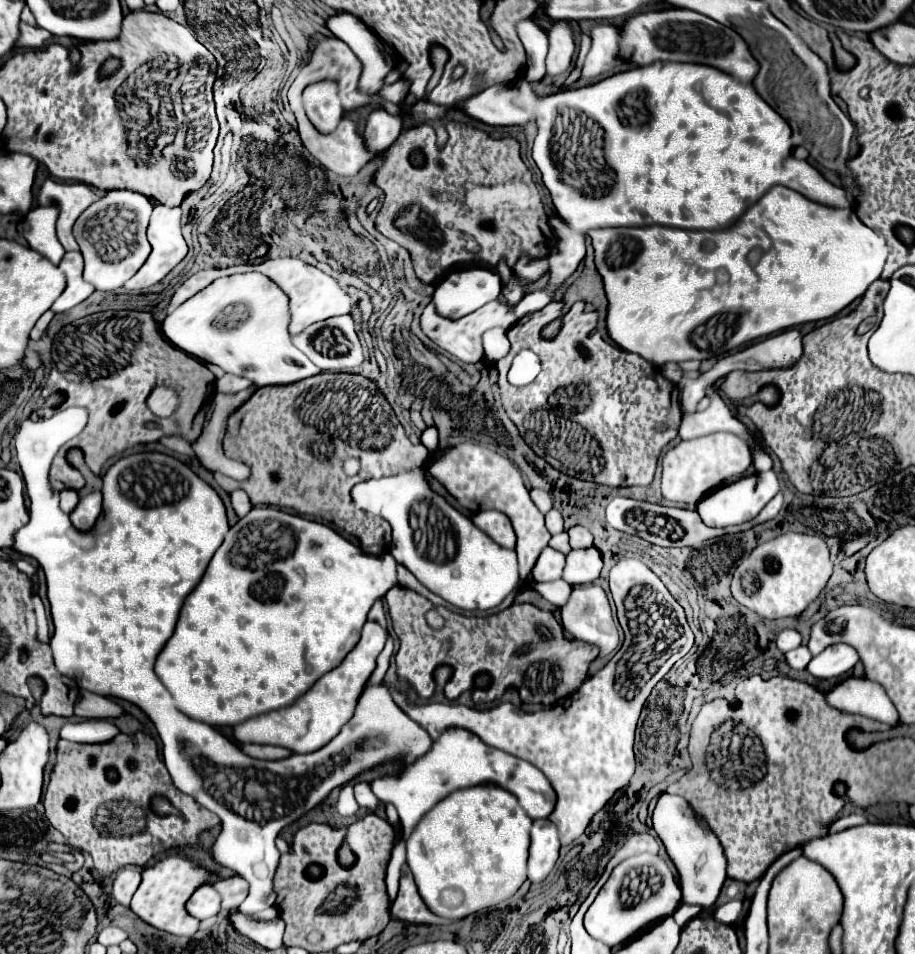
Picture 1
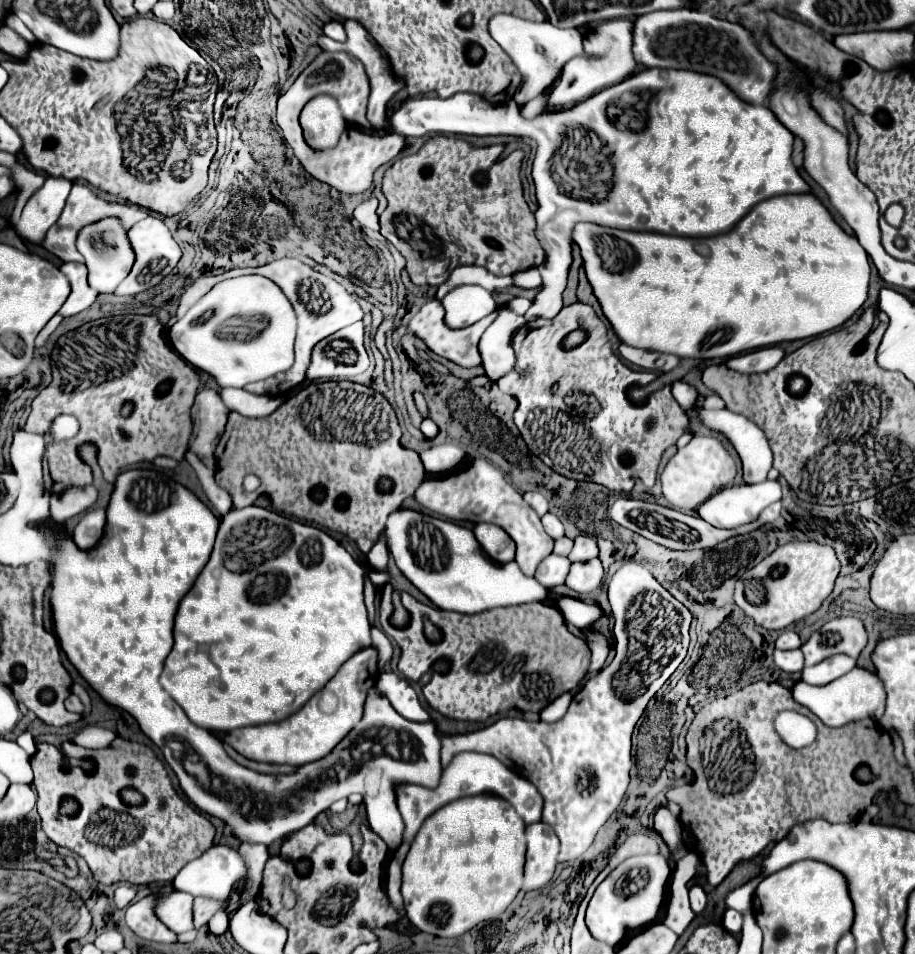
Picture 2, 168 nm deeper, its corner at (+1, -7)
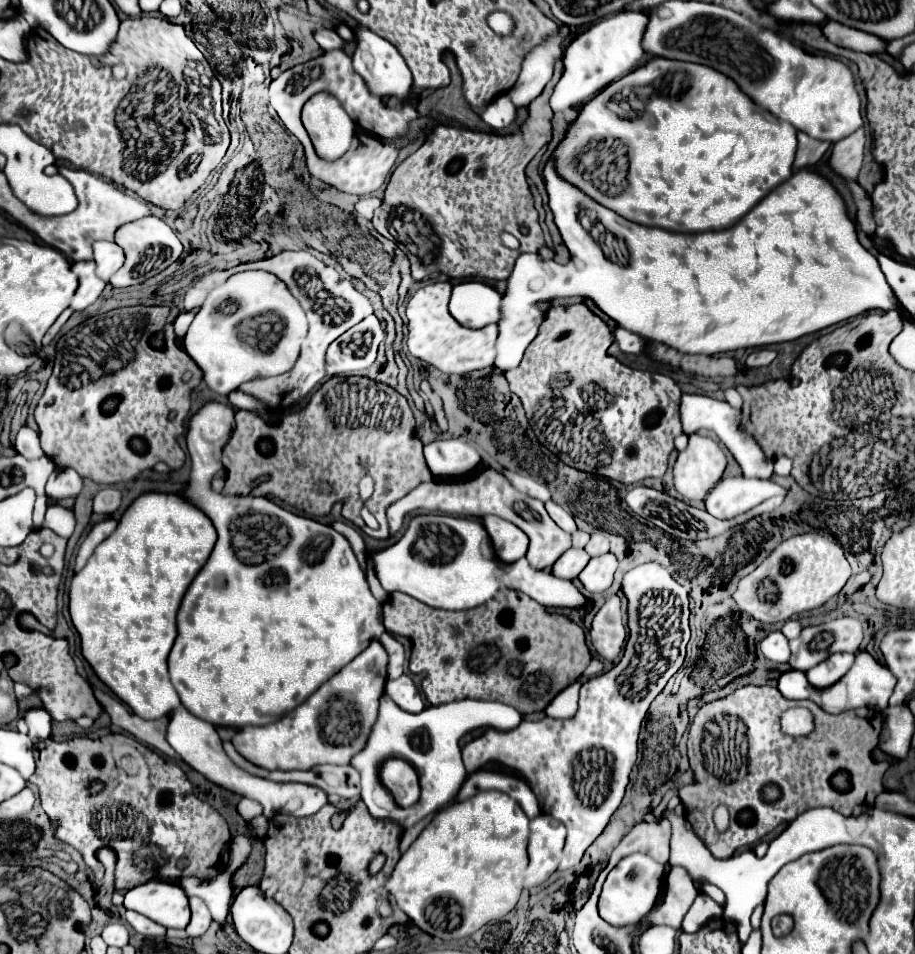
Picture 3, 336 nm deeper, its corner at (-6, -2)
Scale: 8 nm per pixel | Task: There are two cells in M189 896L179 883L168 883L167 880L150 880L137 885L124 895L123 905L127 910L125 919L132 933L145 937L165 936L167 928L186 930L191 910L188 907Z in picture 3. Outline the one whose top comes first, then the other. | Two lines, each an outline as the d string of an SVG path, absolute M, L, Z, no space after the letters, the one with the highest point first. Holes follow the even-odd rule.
M150 880L128 890L123 905L166 928L184 931L191 916L188 900L179 883Z
M127 910L125 919L129 923L132 933L145 937L165 936L167 928L140 915L136 911Z

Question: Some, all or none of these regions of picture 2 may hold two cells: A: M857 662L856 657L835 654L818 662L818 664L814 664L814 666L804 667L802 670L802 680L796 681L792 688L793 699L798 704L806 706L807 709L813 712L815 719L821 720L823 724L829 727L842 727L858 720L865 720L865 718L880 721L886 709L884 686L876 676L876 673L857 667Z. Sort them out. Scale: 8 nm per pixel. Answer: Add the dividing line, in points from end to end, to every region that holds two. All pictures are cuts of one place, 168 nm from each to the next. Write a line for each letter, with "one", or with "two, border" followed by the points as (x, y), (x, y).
A: two, border (856, 667), (823, 685), (812, 685), (801, 681)

